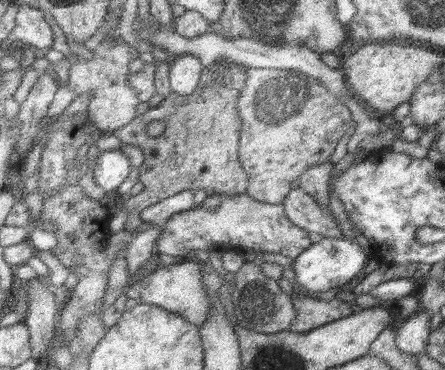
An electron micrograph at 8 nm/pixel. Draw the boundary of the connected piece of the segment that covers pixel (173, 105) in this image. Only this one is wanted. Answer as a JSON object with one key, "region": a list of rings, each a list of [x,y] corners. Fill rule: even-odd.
{"region":[[[218,62],[204,68],[195,93],[181,95],[173,92],[155,109],[139,114],[132,123],[114,131],[121,142],[138,146],[144,154],[144,161],[140,166],[140,182],[144,184],[144,190],[134,196],[116,198],[110,208],[112,216],[117,215],[121,207],[126,209],[128,218],[125,230],[132,235],[145,230],[141,222],[144,209],[186,189],[206,189],[208,196],[223,193],[241,195],[247,192],[250,183],[249,174],[240,158],[241,117],[237,101],[247,84],[250,68],[243,64],[232,64],[231,69],[221,75],[217,75],[217,68]],[[151,121],[163,121],[167,124],[161,135],[152,137],[145,132],[145,127]]]}

